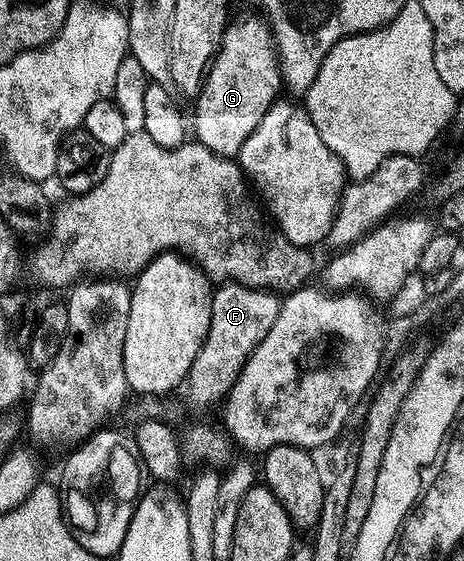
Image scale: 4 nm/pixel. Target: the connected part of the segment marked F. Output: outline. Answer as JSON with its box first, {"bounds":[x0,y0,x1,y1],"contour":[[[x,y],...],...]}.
{"bounds":[183,283,280,409],"contour":[[[225,283],[214,288],[209,333],[184,379],[183,393],[189,406],[209,409],[224,402],[253,349],[257,349],[265,333],[273,329],[280,302],[278,294],[258,291],[255,287],[243,287],[240,283]]]}

